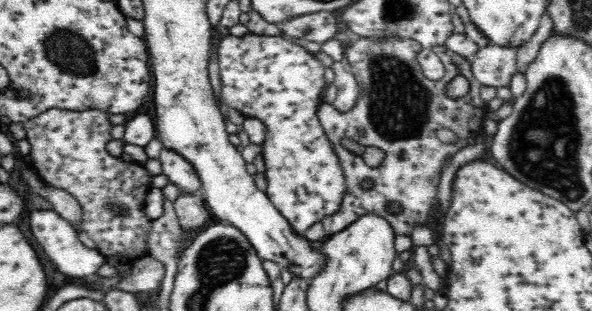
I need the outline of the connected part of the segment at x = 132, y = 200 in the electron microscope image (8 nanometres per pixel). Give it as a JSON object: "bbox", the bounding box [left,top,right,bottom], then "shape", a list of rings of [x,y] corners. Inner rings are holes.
{"bbox":[21,108,152,266],"shape":[[[53,108],[21,124],[30,142],[30,167],[47,184],[60,188],[74,196],[83,207],[82,231],[97,244],[96,249],[107,259],[116,256],[127,266],[133,266],[137,260],[150,256],[149,238],[152,232],[152,220],[145,213],[145,196],[152,188],[151,173],[136,161],[125,162],[121,157],[111,156],[107,144],[113,140],[114,124],[111,114],[103,110],[63,110]],[[119,204],[127,209],[127,214],[114,215],[110,208]]]}

